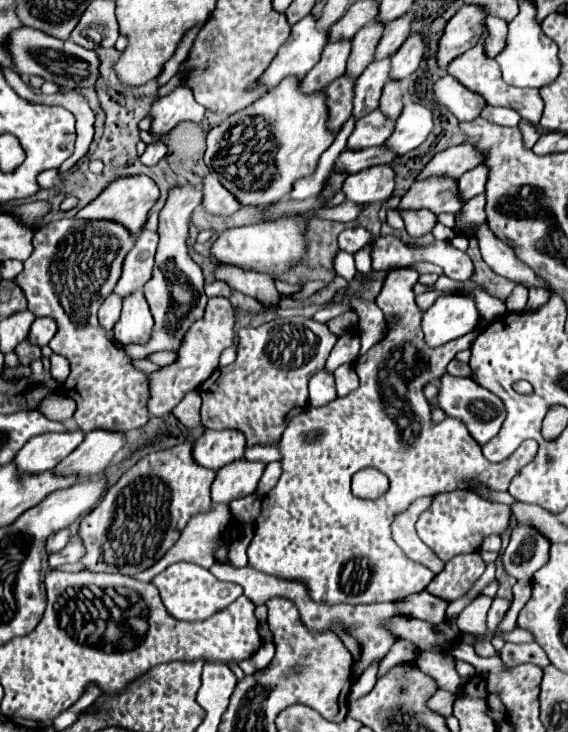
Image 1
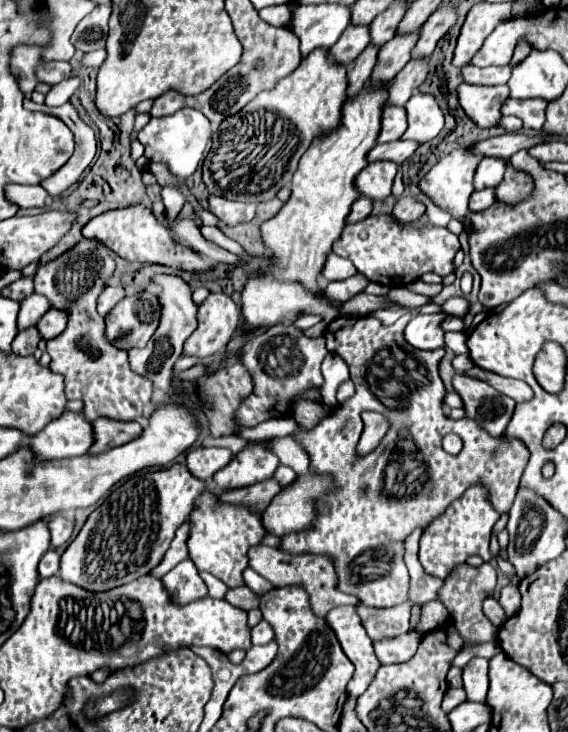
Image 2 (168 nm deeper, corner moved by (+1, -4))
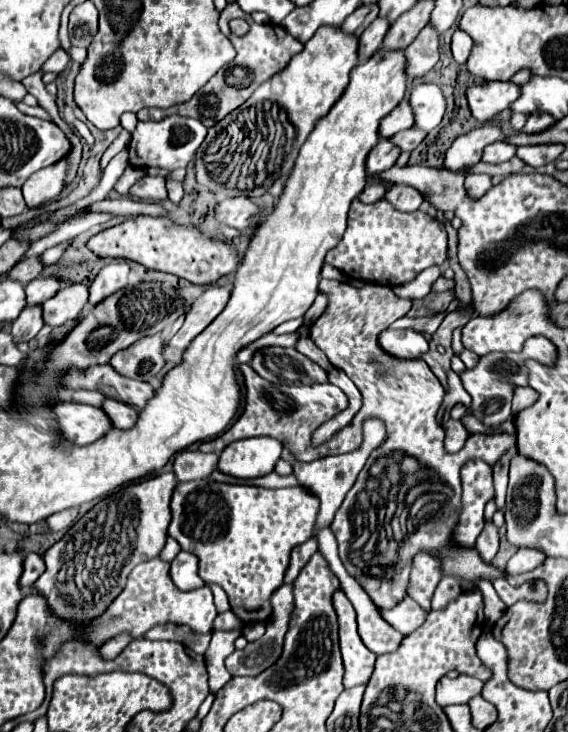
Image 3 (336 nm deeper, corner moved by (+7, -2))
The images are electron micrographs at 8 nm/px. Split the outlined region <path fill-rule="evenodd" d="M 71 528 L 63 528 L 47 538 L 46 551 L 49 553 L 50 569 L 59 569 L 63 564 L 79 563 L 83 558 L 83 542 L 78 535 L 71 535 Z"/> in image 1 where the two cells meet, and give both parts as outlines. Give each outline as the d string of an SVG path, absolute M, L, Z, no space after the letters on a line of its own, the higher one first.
M63 528L59 532L56 532L47 538L46 551L47 553L55 553L64 549L66 543L71 538L71 528Z
M71 535L69 542L66 543L63 550L55 553L49 553L48 565L50 569L59 569L63 564L79 563L80 558L83 558L84 547L83 542L78 535Z

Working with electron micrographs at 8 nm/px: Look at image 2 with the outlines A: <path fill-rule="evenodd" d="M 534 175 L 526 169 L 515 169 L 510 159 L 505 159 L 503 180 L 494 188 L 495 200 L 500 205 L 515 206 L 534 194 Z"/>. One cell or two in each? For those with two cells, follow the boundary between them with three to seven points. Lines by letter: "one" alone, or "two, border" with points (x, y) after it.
A: one

